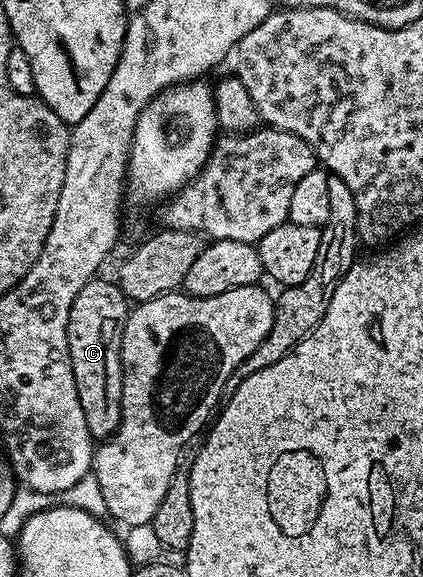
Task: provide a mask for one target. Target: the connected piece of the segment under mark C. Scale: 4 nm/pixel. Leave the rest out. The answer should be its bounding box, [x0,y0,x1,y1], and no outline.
[67,279,131,442]

